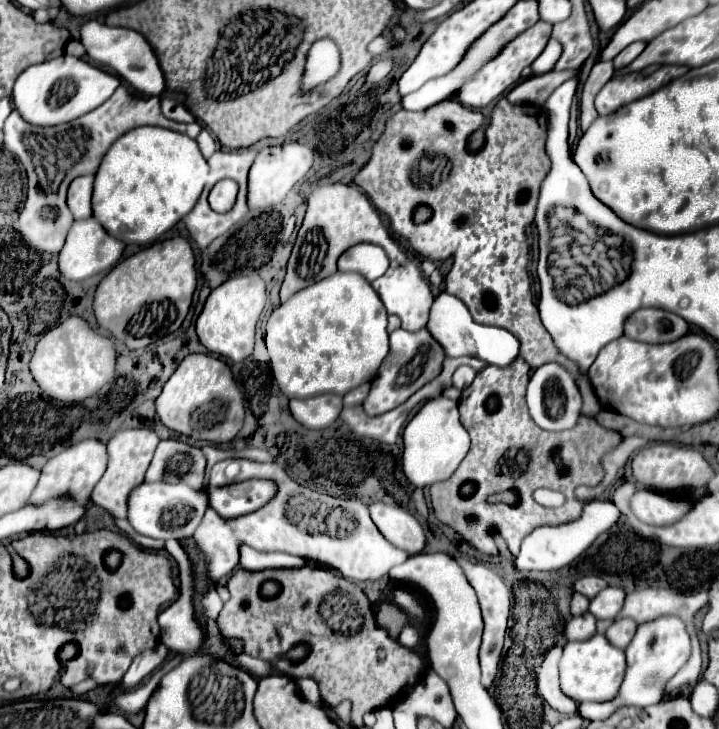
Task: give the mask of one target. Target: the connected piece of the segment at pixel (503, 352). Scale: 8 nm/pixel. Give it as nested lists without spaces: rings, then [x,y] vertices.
[[[440,293],[434,299],[434,305],[430,309],[430,319],[428,319],[426,327],[432,333],[432,337],[436,337],[436,341],[444,347],[444,353],[448,357],[472,356],[486,361],[488,365],[498,365],[498,367],[506,367],[518,357],[520,343],[514,335],[510,335],[508,331],[498,329],[498,327],[488,327],[488,325],[474,323],[466,305],[450,293]]]

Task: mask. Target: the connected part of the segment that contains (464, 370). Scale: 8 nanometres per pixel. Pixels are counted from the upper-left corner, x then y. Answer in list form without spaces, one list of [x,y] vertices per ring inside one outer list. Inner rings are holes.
[[[458,367],[454,371],[454,375],[452,375],[452,385],[456,389],[464,389],[464,387],[468,387],[474,381],[474,377],[476,377],[476,373],[470,367]]]

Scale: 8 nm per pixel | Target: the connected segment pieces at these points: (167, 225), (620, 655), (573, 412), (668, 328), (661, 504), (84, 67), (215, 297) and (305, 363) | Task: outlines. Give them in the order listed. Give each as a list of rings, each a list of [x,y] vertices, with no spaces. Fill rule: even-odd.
[[[136,127],[104,155],[92,193],[92,217],[126,245],[146,247],[192,211],[208,175],[208,163],[194,139],[162,127]]]
[[[594,635],[588,641],[574,641],[564,647],[564,655],[560,659],[560,689],[576,703],[610,701],[620,689],[624,669],[624,651],[612,647],[604,635]]]
[[[544,363],[532,373],[528,391],[526,391],[526,403],[528,403],[530,415],[536,421],[536,425],[546,431],[572,429],[582,409],[582,397],[580,397],[576,379],[558,363]]]
[[[638,309],[624,323],[624,335],[644,343],[672,343],[688,333],[688,323],[664,309]]]
[[[638,489],[630,499],[630,509],[636,519],[646,525],[670,525],[682,519],[692,509],[692,499],[678,499],[648,489]]]
[[[64,55],[64,57],[30,65],[28,69],[24,69],[14,83],[12,103],[26,123],[32,123],[38,127],[52,127],[52,125],[78,119],[86,115],[88,111],[94,111],[114,93],[118,85],[120,81],[116,77],[88,65],[86,61],[78,57]],[[66,89],[68,89],[68,95],[66,95]]]
[[[240,275],[224,281],[220,287],[216,287],[206,303],[202,313],[196,319],[196,333],[200,343],[216,355],[224,355],[232,359],[232,363],[242,363],[246,357],[252,355],[254,349],[254,329],[258,323],[258,317],[266,303],[266,285],[260,279],[260,275]]]
[[[336,271],[334,275],[298,291],[286,303],[272,311],[266,323],[266,347],[270,353],[274,379],[288,399],[314,397],[322,393],[344,395],[350,389],[368,383],[376,375],[382,359],[388,353],[386,309],[378,293],[368,281],[364,281],[362,275]]]

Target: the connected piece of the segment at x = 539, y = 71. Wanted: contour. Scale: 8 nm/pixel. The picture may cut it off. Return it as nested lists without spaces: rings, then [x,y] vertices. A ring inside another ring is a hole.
[[[550,41],[550,43],[546,45],[546,49],[540,53],[540,57],[530,65],[530,67],[532,67],[532,73],[534,73],[534,75],[544,75],[544,73],[552,71],[554,65],[556,65],[556,61],[560,59],[560,53],[562,53],[560,43]]]

